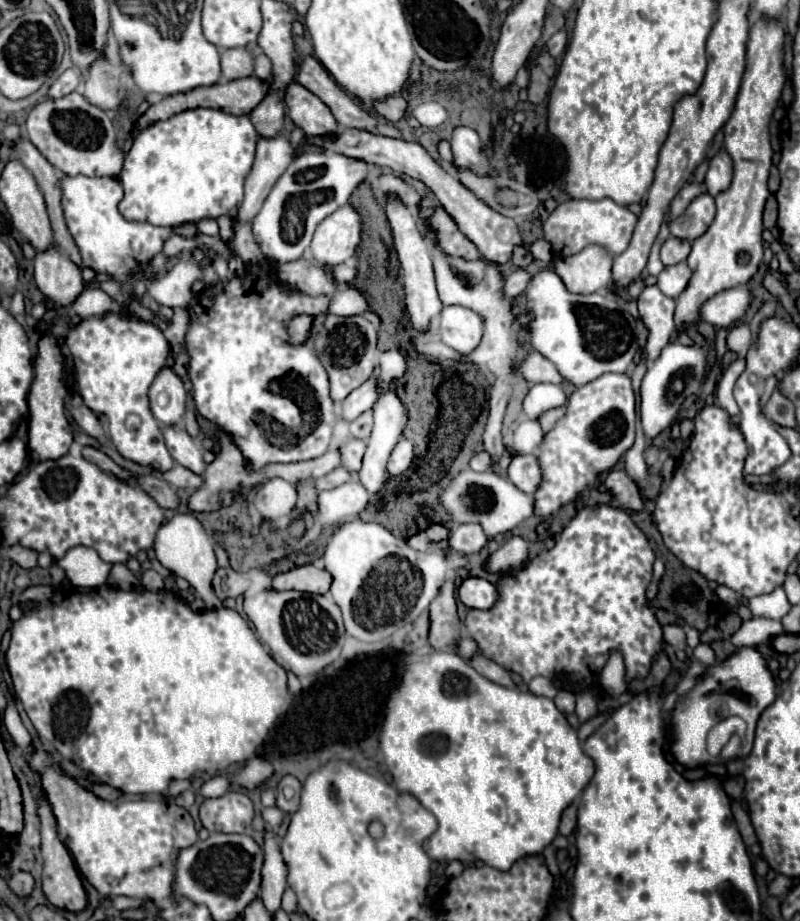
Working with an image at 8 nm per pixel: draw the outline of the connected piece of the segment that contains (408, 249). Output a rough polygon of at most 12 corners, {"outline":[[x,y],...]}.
{"outline":[[401,200],[387,202],[407,316],[419,334],[441,312],[431,248]]}

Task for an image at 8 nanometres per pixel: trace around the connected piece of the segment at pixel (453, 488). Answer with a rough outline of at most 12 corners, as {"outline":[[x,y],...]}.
{"outline":[[465,468],[439,502],[493,538],[533,516],[501,474]]}

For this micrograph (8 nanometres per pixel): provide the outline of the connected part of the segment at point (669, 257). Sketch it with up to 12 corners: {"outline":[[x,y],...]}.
{"outline":[[669,236],[661,246],[665,266],[689,256],[691,242]]}

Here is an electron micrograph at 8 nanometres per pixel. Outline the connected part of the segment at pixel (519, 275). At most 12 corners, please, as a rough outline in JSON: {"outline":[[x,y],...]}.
{"outline":[[515,270],[505,278],[505,298],[517,298],[531,274]]}

